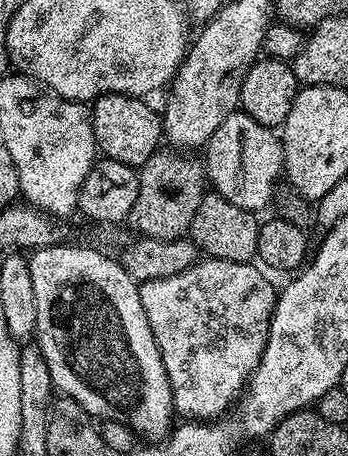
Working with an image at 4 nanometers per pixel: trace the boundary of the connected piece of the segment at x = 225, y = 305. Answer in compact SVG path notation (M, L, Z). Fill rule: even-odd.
M211 257L195 261L190 269L180 271L180 275L172 275L168 279L152 279L151 281L141 282L140 303L144 303L144 315L148 315L148 323L152 327L152 335L160 347L164 371L168 375L168 383L172 387L174 411L179 418L191 421L213 421L223 416L241 398L246 388L246 382L250 380L250 376L254 374L256 367L260 363L260 355L264 355L264 347L270 330L270 320L274 314L274 306L276 304L276 288L274 289L273 283L265 275L267 276L257 264L248 261L232 263L231 261Z

